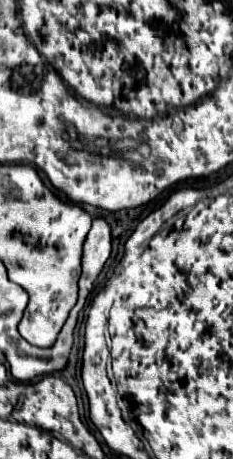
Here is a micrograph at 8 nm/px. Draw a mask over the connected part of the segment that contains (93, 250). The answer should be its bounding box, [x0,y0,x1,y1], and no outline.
[77,219,111,321]

